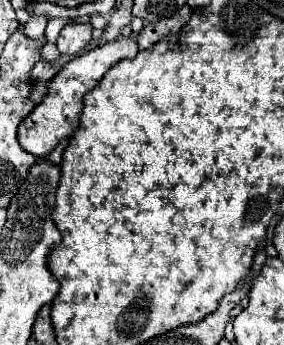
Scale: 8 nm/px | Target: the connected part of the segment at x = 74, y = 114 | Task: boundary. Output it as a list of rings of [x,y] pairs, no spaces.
[[[115,38],[113,42],[107,42],[95,50],[89,50],[89,52],[69,60],[61,68],[61,72],[49,82],[47,96],[35,106],[35,110],[19,126],[21,148],[31,152],[37,158],[43,158],[49,152],[53,152],[53,148],[61,140],[69,138],[75,132],[75,128],[79,124],[81,110],[83,110],[83,96],[101,82],[101,78],[113,64],[117,64],[123,58],[135,58],[137,52],[139,52],[139,46],[133,38]]]

